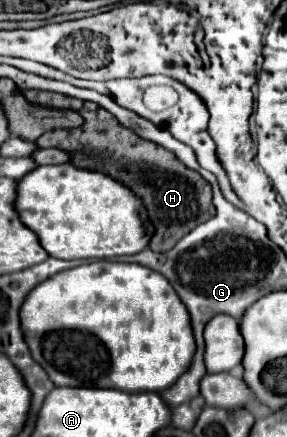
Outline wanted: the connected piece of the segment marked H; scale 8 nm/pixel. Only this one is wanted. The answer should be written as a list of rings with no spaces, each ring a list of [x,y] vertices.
[[[25,90],[23,94],[27,100],[33,100],[41,106],[71,108],[85,118],[83,130],[45,132],[37,140],[37,144],[39,148],[61,148],[71,154],[71,164],[75,164],[77,168],[105,172],[109,176],[115,176],[119,182],[127,184],[143,200],[147,216],[155,226],[155,236],[149,242],[151,250],[171,250],[187,232],[215,216],[211,184],[203,176],[199,176],[199,172],[187,168],[173,152],[161,148],[159,144],[151,144],[149,140],[143,140],[141,136],[135,136],[135,132],[123,128],[119,120],[115,120],[115,116],[111,116],[105,108],[93,102],[83,102],[45,90]]]

